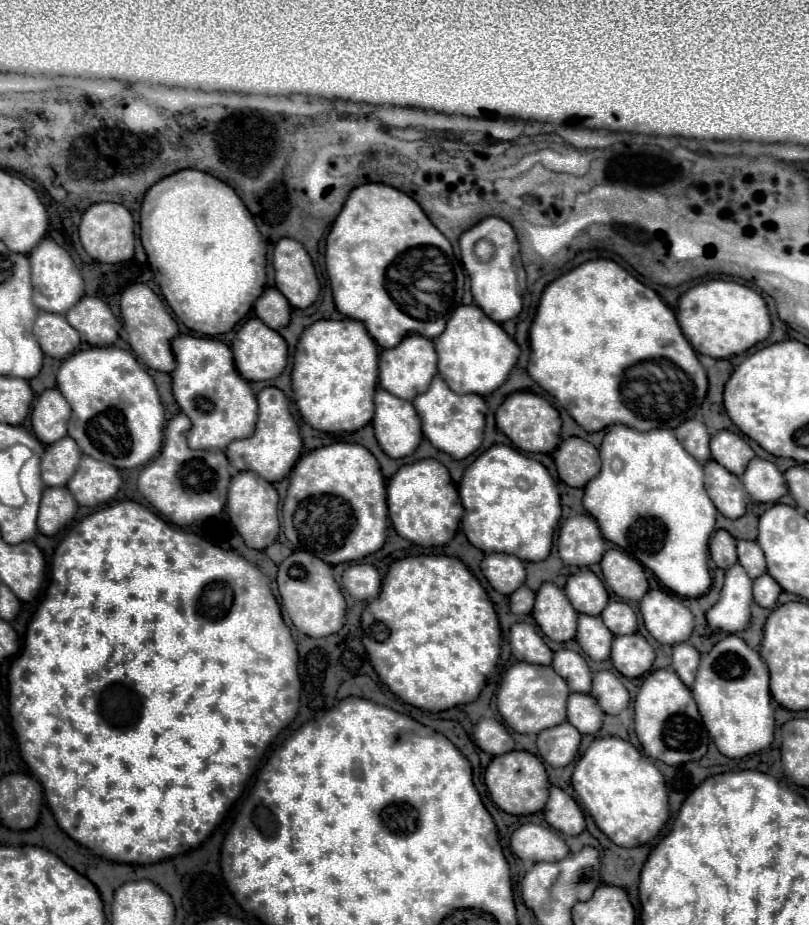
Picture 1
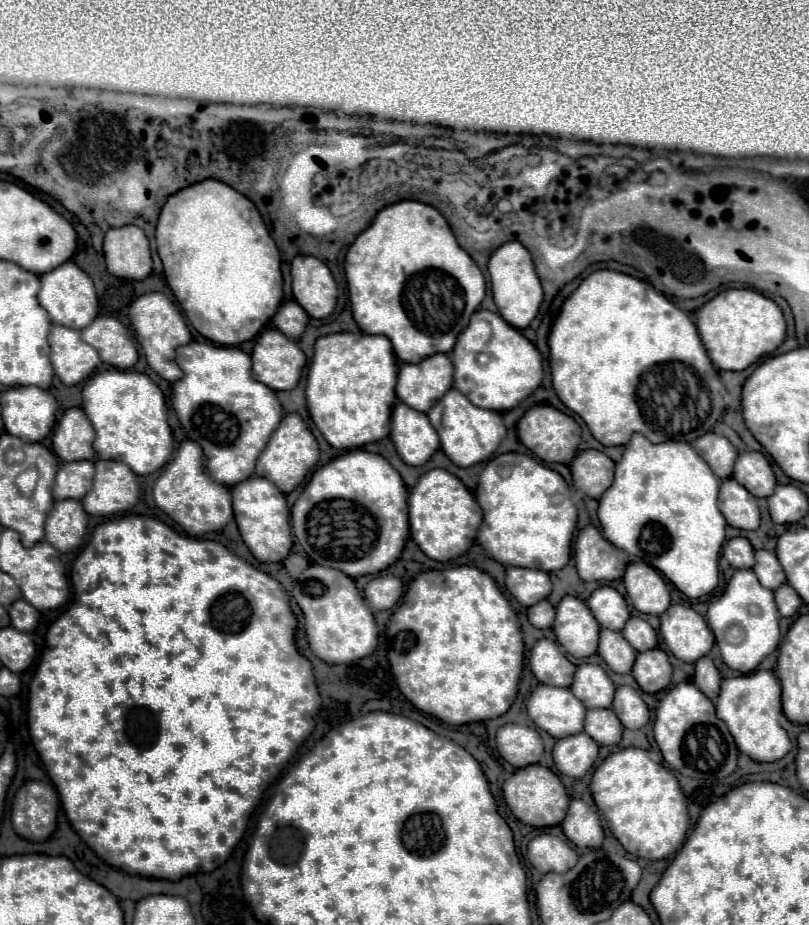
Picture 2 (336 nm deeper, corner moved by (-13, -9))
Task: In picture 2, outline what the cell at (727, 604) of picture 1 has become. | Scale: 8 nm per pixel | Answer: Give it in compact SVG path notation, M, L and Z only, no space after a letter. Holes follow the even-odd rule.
M737 569L729 579L721 597L717 597L707 611L707 623L716 639L721 657L727 667L753 673L757 665L771 655L779 645L779 609L773 599L773 591L761 587L751 569Z

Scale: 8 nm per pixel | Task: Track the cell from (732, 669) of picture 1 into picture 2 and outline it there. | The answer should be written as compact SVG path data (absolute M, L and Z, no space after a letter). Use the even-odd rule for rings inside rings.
M757 669L751 675L723 679L717 699L717 717L727 725L741 753L755 761L777 761L791 751L791 739L779 725L781 715L781 683L773 671Z

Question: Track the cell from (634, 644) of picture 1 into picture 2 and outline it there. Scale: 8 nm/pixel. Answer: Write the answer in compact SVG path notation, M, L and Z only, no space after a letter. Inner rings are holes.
M651 649L637 653L633 677L645 693L659 693L671 683L671 663L665 651Z

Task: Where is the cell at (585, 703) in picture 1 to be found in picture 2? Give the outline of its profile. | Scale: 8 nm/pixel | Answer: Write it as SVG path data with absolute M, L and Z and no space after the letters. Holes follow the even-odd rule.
M589 709L585 717L585 733L599 745L617 745L623 725L613 709Z

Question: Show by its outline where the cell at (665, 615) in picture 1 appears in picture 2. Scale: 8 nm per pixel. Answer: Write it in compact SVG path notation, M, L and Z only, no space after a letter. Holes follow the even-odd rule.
M671 605L663 613L659 631L671 653L679 661L687 663L695 663L705 657L715 643L705 619L685 605Z

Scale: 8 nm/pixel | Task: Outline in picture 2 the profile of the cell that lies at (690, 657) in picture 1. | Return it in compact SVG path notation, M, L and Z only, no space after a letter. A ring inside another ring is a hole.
M701 657L695 663L695 677L693 677L695 685L711 699L715 701L719 695L719 685L721 685L721 675L715 667L715 663L711 661L711 657Z

